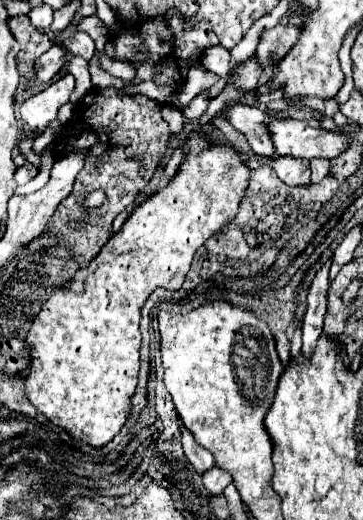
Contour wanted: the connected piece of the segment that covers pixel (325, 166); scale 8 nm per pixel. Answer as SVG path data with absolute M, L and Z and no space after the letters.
M322 158L310 159L311 183L319 183L330 171L330 160Z

